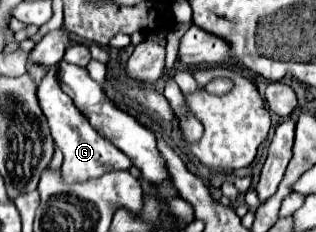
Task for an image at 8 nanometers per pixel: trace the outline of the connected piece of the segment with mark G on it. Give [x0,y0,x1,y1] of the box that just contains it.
[38,67,132,181]

